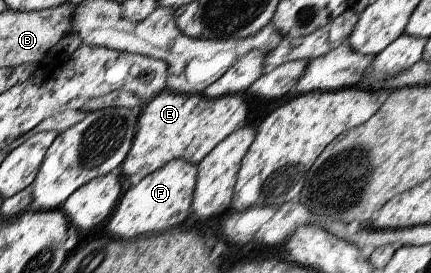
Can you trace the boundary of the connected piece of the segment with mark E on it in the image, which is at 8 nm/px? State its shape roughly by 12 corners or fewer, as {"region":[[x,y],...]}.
{"region":[[167,89],[145,103],[121,164],[131,185],[198,164],[247,117],[245,94]]}

